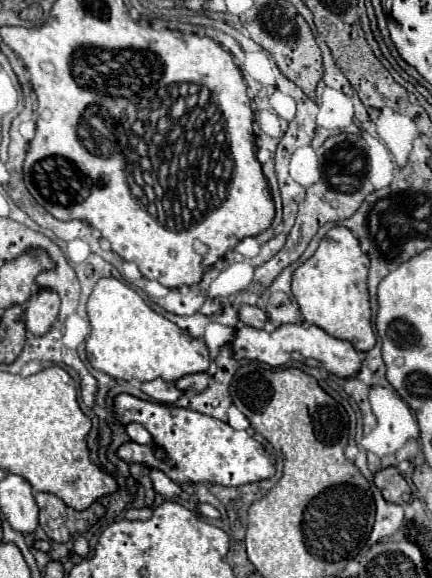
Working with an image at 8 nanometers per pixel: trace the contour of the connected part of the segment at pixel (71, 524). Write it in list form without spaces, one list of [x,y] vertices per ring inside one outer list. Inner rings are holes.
[[[37,493],[35,501],[39,505],[39,527],[53,543],[67,543],[71,537],[85,533],[89,525],[93,527],[105,515],[101,503],[93,503],[85,511],[75,511],[51,493]]]

